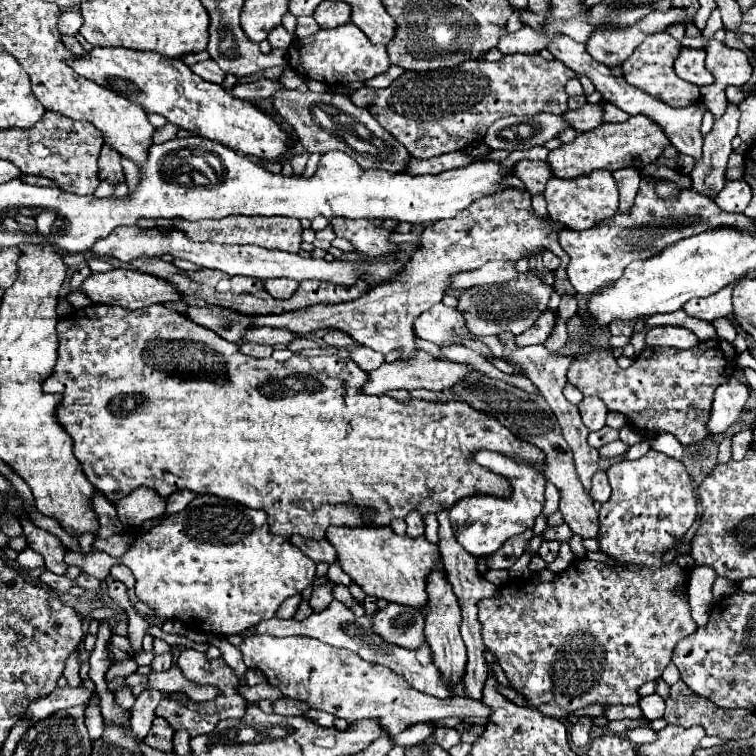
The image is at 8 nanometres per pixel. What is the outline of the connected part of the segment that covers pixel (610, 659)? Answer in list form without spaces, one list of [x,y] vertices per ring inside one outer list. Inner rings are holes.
[[[650,449],[636,461],[624,459],[614,463],[608,469],[608,479],[612,497],[600,507],[598,543],[602,551],[614,557],[620,565],[608,567],[598,561],[578,559],[572,561],[566,571],[558,573],[554,581],[514,581],[500,587],[494,597],[478,603],[484,643],[496,655],[510,687],[522,693],[534,709],[554,719],[564,719],[568,713],[594,703],[636,705],[638,687],[646,681],[658,679],[670,663],[674,645],[698,629],[690,617],[688,601],[674,595],[674,589],[684,583],[684,569],[680,569],[674,561],[662,563],[662,553],[690,529],[698,515],[698,501],[684,463]],[[538,665],[550,667],[550,691],[540,693],[546,683],[542,679],[544,673],[534,673],[534,667]]]

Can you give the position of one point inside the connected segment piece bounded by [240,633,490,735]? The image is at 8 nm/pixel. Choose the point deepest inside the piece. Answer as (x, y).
(336, 680)

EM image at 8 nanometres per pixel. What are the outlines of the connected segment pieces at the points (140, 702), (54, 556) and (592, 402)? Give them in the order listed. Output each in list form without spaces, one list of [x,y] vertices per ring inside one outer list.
[[[148,689],[144,691],[142,695],[138,695],[136,703],[134,703],[134,709],[132,709],[132,719],[130,719],[130,727],[132,727],[132,733],[142,741],[148,731],[150,731],[150,725],[154,721],[154,709],[158,707],[162,699],[162,693],[156,691],[156,689]]]
[[[22,519],[20,523],[22,523],[24,535],[26,535],[26,539],[28,539],[28,545],[30,545],[36,553],[40,553],[40,555],[44,557],[46,569],[50,569],[52,573],[62,575],[62,573],[66,571],[66,567],[68,567],[68,565],[64,563],[64,555],[66,555],[64,543],[62,543],[56,535],[52,535],[52,533],[48,533],[48,531],[44,531],[44,529],[34,527],[34,523],[28,521],[28,519]]]
[[[584,397],[584,401],[578,405],[580,413],[582,413],[582,421],[588,429],[598,431],[606,425],[606,415],[608,409],[604,405],[604,401],[600,401],[598,397]]]

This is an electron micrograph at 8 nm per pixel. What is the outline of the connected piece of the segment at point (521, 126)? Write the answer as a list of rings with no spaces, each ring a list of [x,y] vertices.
[[[542,113],[534,117],[502,117],[494,121],[484,137],[484,143],[490,149],[504,151],[526,151],[536,145],[544,145],[550,139],[556,139],[562,131],[572,125],[554,113]]]

